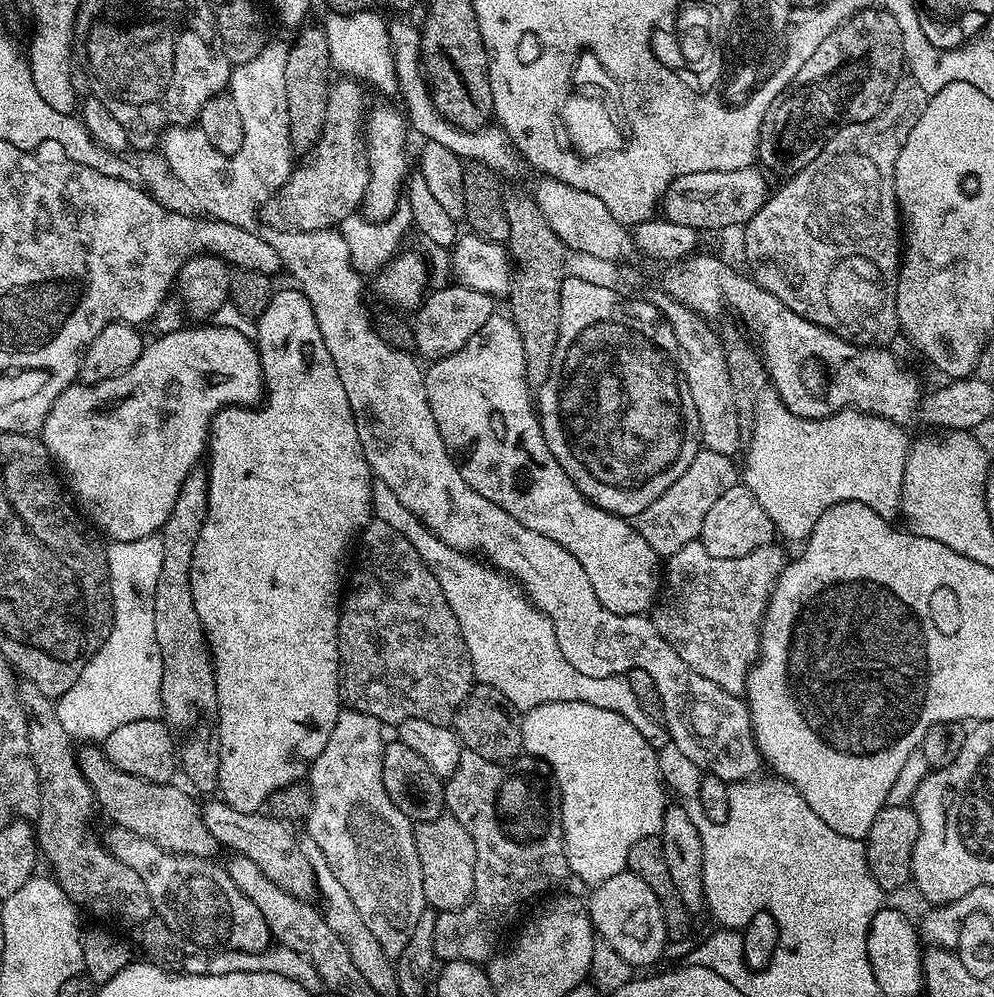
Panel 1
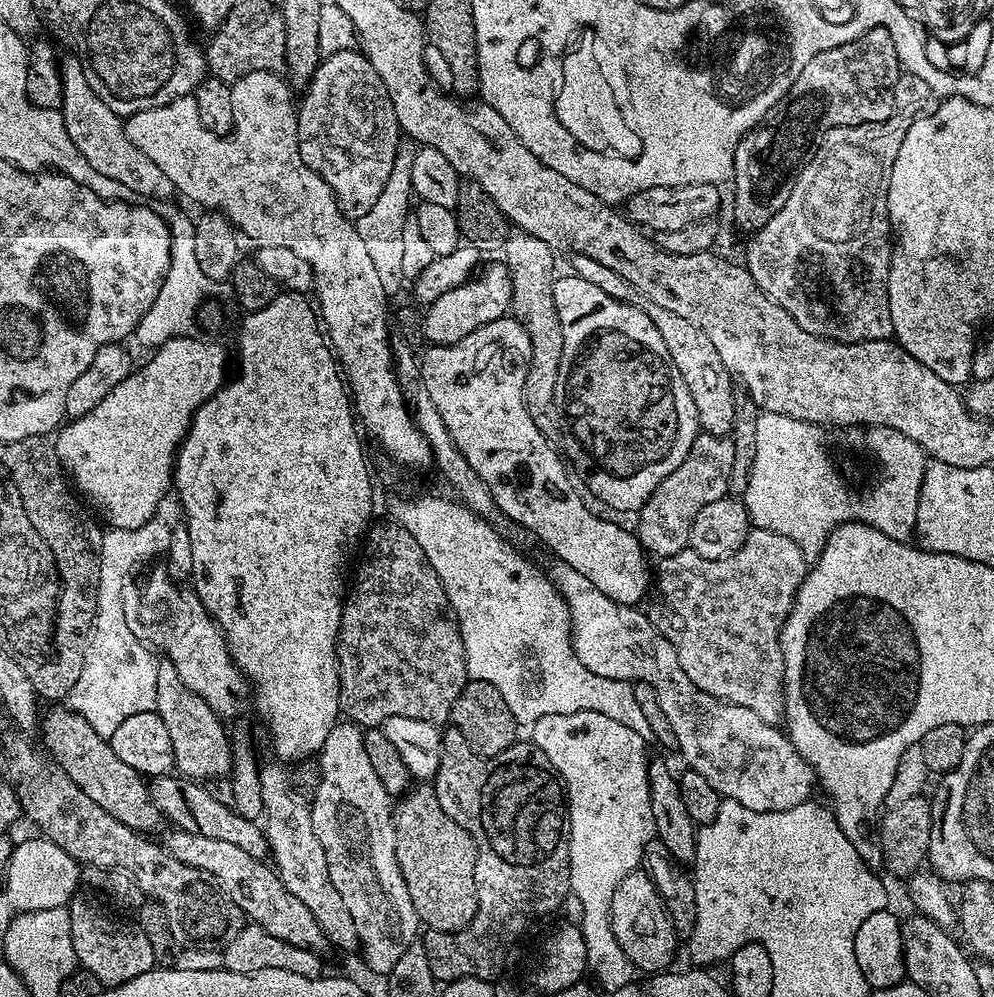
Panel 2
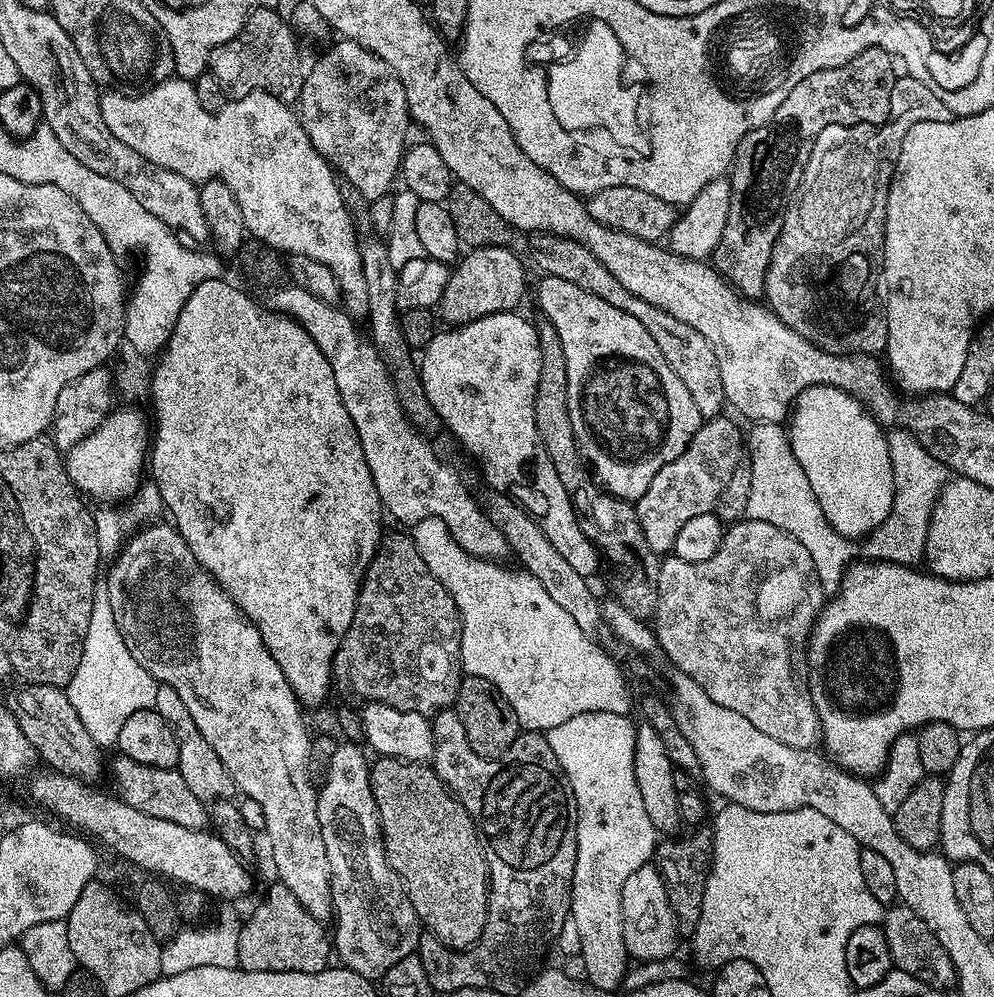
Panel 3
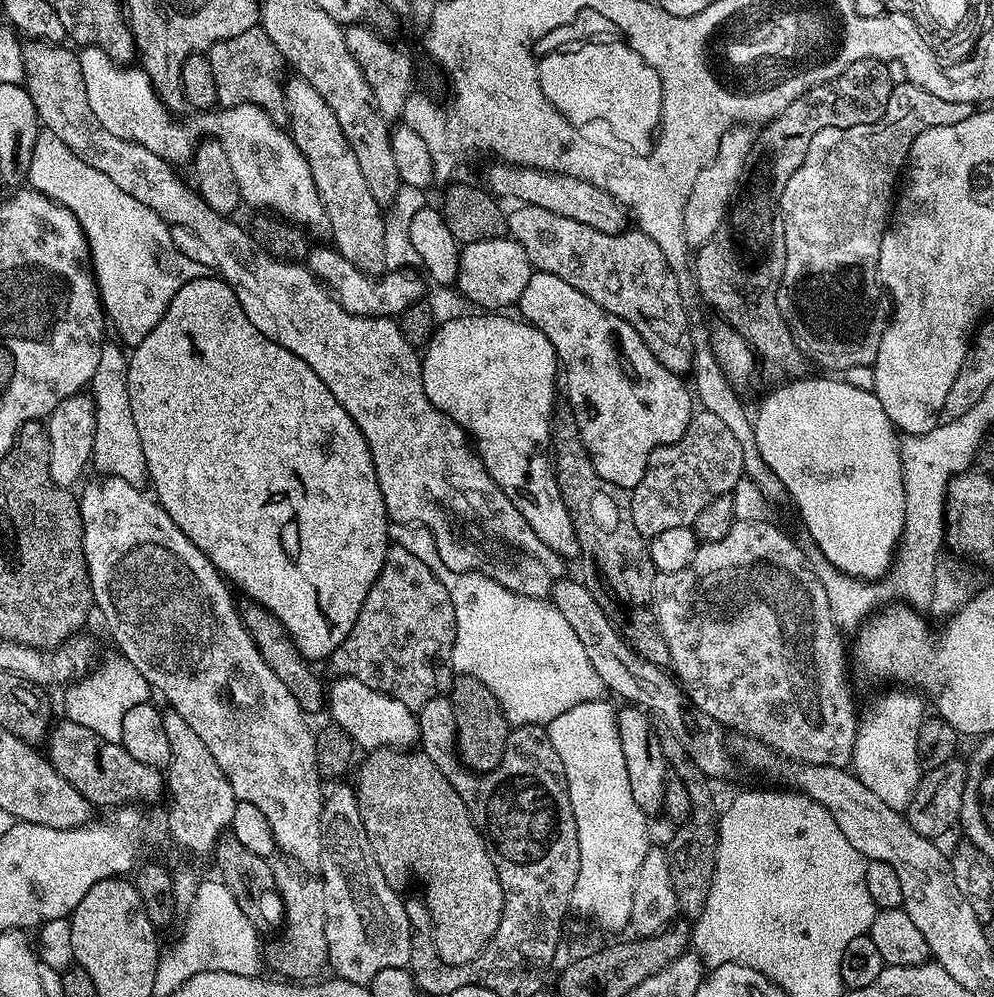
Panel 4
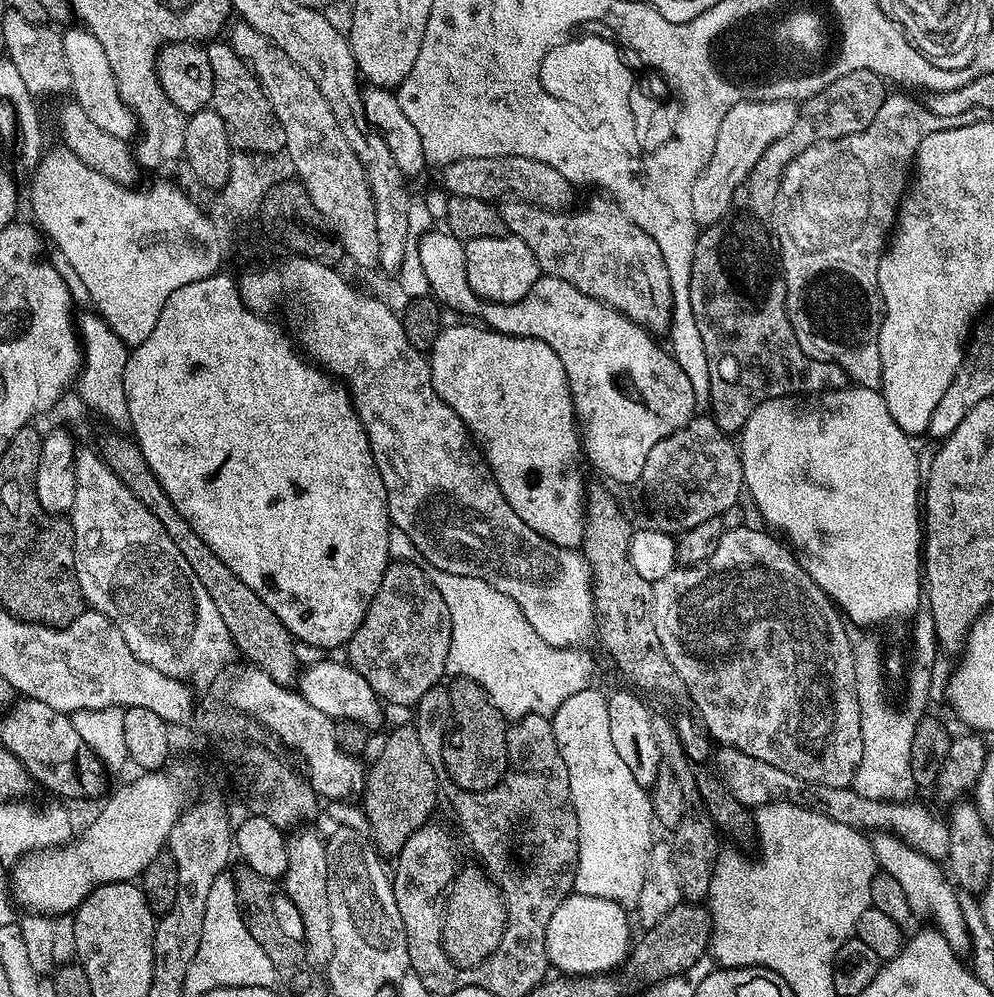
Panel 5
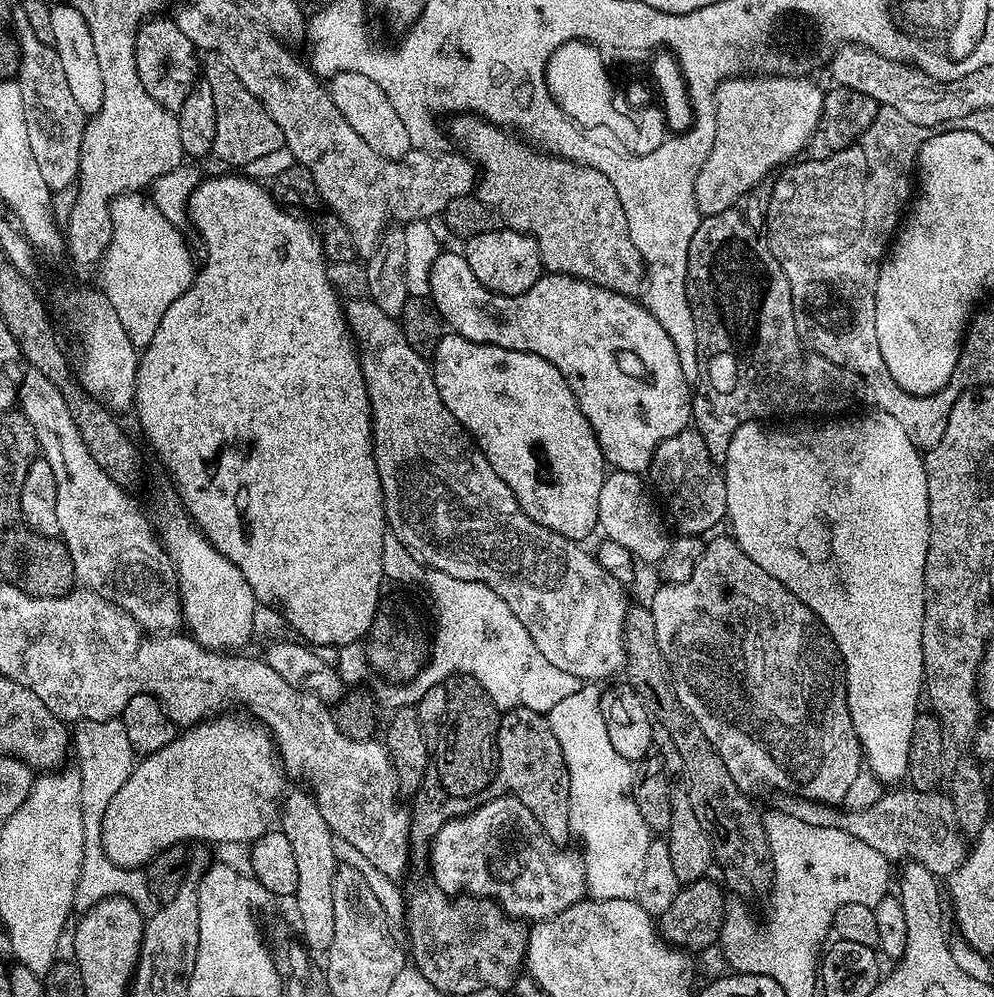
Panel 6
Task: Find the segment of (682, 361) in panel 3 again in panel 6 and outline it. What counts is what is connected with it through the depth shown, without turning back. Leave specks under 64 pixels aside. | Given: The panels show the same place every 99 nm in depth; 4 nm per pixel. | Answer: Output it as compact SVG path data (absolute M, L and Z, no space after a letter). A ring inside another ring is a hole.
M458 114L451 120L453 138L460 140L461 149L468 148L467 155L480 171L474 195L492 208L500 217L503 227L534 238L545 273L573 276L623 296L636 298L641 295L646 284L646 265L642 254L638 254L638 246L634 246L630 238L626 210L622 210L618 190L614 190L614 182L606 178L602 170L594 170L585 164L575 164L572 160L553 156L551 152L537 150L519 135L498 124L491 124L483 116Z

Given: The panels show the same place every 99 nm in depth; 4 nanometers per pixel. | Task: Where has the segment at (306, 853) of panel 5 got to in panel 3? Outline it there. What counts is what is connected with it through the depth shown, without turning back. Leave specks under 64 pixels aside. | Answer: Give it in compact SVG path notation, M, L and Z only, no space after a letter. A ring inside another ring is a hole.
M273 882L268 888L268 900L262 901L249 914L248 921L239 925L238 965L246 972L320 972L329 967L334 956L334 945L324 928L290 894L285 884Z

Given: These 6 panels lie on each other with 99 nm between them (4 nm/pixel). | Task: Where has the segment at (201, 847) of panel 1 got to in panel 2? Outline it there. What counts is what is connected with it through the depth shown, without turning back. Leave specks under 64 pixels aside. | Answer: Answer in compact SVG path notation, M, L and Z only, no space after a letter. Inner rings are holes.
M52 706L43 713L42 732L44 728L43 751L47 753L53 764L56 764L68 775L70 782L82 790L82 794L90 797L90 802L98 802L106 814L118 818L135 832L152 834L162 821L162 813L152 801L152 789L145 777L134 770L134 766L126 766L118 754L114 754L111 743L94 731L94 726L86 722L76 712L64 706Z

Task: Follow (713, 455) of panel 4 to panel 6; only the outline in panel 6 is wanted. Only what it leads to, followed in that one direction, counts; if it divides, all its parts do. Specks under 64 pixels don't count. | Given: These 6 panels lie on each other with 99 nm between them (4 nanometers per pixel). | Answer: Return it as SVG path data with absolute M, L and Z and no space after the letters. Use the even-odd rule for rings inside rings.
M695 427L683 428L674 438L663 440L654 450L646 476L663 511L672 515L677 533L686 536L711 533L711 528L728 515L724 473L721 465L712 459L710 450L706 450L706 442L702 442L702 434Z

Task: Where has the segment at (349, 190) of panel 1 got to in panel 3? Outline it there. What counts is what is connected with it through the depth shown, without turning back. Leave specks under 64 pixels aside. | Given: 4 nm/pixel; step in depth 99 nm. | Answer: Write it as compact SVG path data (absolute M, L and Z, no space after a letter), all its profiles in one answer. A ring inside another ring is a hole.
M343 38L337 39L337 44L317 62L311 69L310 67L304 74L304 85L300 91L300 98L298 101L298 115L300 117L300 124L306 130L309 140L316 146L316 152L320 155L324 162L333 164L362 195L368 199L368 202L375 202L381 198L389 195L388 187L392 183L397 183L398 173L400 170L400 161L404 159L406 147L403 139L405 137L405 129L410 123L408 115L408 107L406 106L406 90L402 86L402 82L392 73L386 66L386 62L382 58L375 56L370 50L366 50L362 46L358 46L358 42L353 40L345 40Z

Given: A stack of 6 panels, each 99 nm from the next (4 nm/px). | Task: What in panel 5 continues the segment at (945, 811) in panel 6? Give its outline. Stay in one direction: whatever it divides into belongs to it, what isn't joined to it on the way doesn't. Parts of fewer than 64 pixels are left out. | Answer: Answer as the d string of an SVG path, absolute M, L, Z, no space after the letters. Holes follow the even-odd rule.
M727 746L719 749L716 756L716 768L720 782L742 802L749 810L761 808L764 804L774 802L790 802L794 806L802 806L806 810L814 810L818 814L826 814L834 822L842 822L842 826L850 826L853 830L869 830L876 828L877 833L890 832L898 837L909 848L926 854L931 860L940 862L945 859L950 850L950 830L948 821L939 816L932 808L915 802L896 803L894 801L874 801L864 798L849 786L822 786L811 784L802 778L794 778L787 770L778 770L778 766L770 766L770 762L762 762L758 758L750 758L737 748Z

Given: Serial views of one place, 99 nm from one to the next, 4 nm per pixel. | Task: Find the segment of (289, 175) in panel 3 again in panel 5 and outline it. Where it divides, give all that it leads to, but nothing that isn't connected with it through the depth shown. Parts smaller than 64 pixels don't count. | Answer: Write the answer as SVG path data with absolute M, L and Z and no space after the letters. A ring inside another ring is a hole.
M75 27L62 35L62 48L66 50L66 66L70 70L72 83L71 95L76 95L73 96L75 103L80 105L86 118L98 126L98 130L119 140L131 141L138 132L136 117L120 97L118 82L110 70L110 61L106 59L106 50L102 50L102 42L98 42L98 38L94 38L94 34L90 34L87 28Z

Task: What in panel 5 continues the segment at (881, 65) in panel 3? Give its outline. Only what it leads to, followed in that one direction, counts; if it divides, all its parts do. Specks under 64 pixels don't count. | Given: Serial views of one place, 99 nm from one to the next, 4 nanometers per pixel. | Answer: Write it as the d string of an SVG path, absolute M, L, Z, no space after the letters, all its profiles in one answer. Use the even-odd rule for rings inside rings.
M863 68L850 74L842 74L842 78L830 82L818 94L803 101L796 113L794 126L790 126L790 130L786 130L782 138L766 146L762 158L754 162L750 174L746 174L746 178L738 186L735 210L729 211L718 222L707 225L697 235L694 262L690 270L690 310L694 310L694 322L698 322L702 346L706 346L706 362L710 366L710 415L724 432L739 433L750 414L754 414L754 410L762 402L796 393L819 394L825 391L825 365L802 351L798 346L798 338L794 338L794 330L790 326L786 310L784 270L778 259L773 237L766 224L764 229L763 222L756 220L752 212L769 211L770 205L776 200L786 166L794 162L798 154L802 154L802 150L814 146L819 140L837 140L869 128L878 110L882 110L886 95L884 87L886 81L883 76Z

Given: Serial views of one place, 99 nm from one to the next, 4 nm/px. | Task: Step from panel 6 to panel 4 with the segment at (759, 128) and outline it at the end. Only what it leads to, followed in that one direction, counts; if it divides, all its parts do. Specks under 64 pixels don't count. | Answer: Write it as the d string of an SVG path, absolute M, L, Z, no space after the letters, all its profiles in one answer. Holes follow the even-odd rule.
M737 126L729 130L718 146L718 154L701 170L698 178L694 178L694 186L690 186L690 198L686 198L686 210L682 214L682 230L689 246L705 244L724 223L734 193L741 187L744 163L752 149L754 132L748 128L751 127Z

